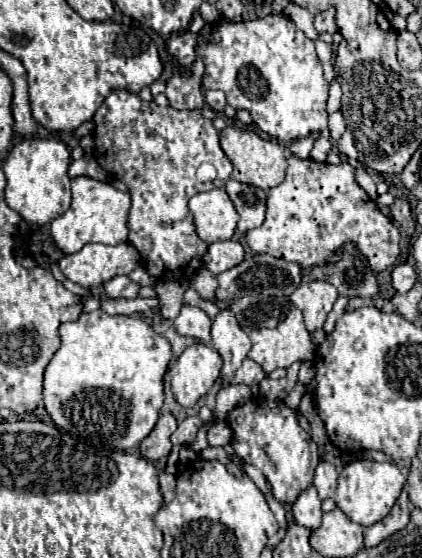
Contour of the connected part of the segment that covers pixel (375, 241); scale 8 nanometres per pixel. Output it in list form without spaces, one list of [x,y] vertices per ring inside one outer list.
[[[290,155],[286,179],[268,191],[264,223],[244,233],[244,239],[254,253],[296,261],[302,269],[334,263],[338,259],[336,251],[344,243],[354,243],[374,273],[392,267],[400,253],[398,227],[380,213],[376,203],[356,183],[356,169],[346,159],[330,165]]]

